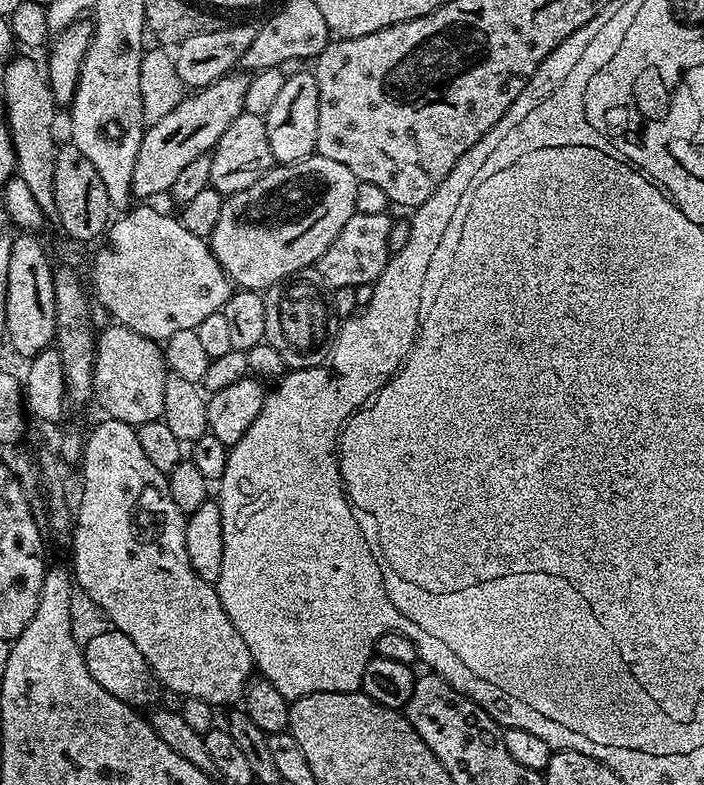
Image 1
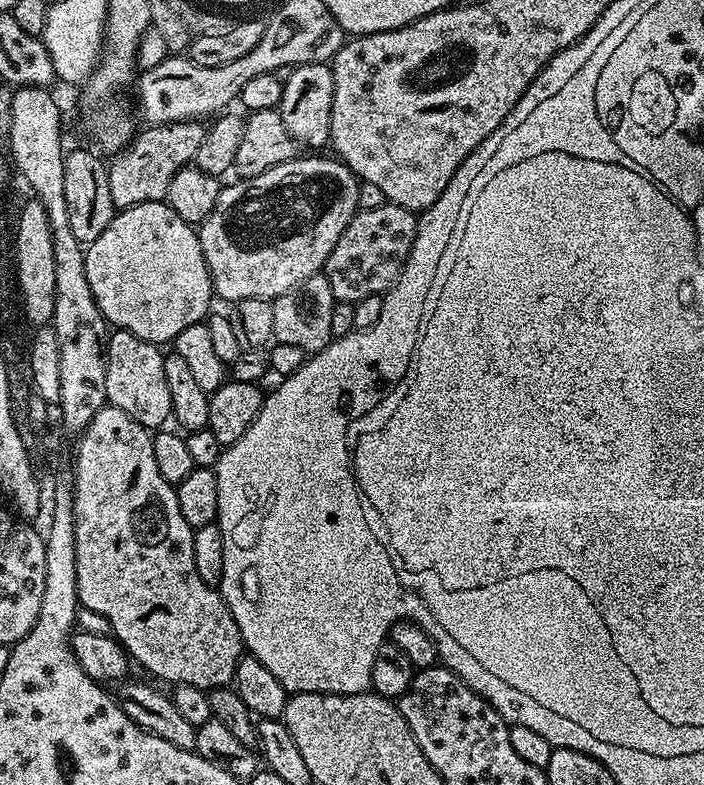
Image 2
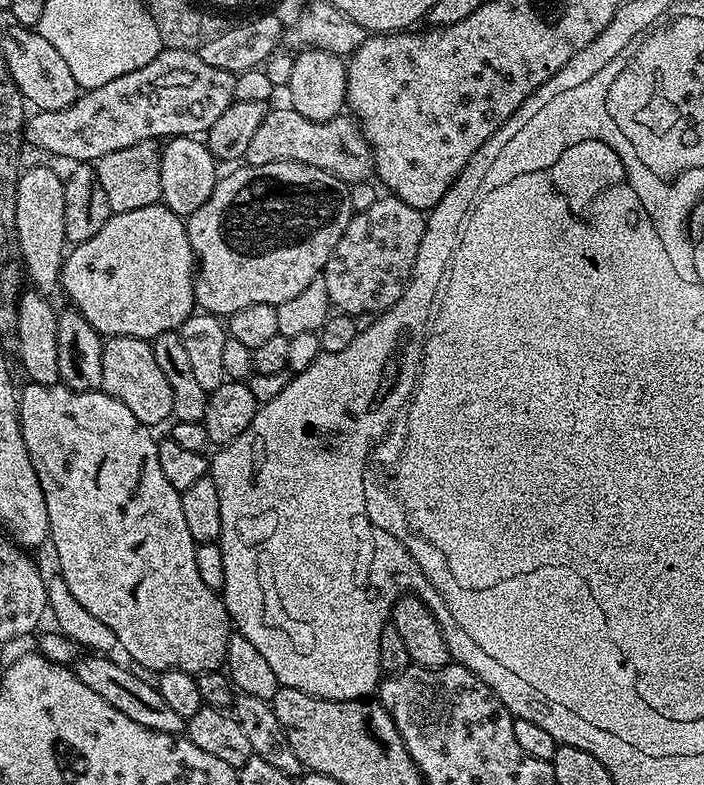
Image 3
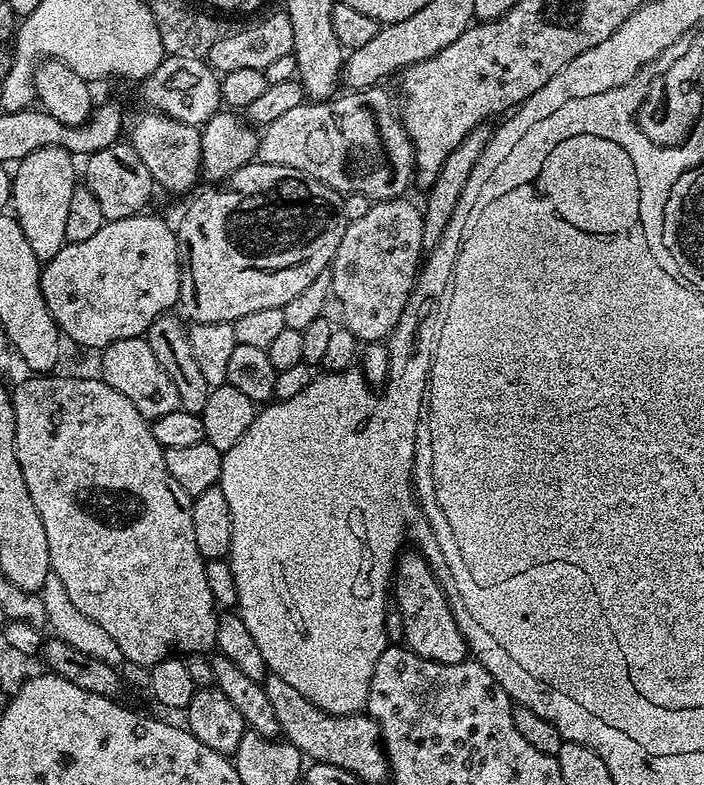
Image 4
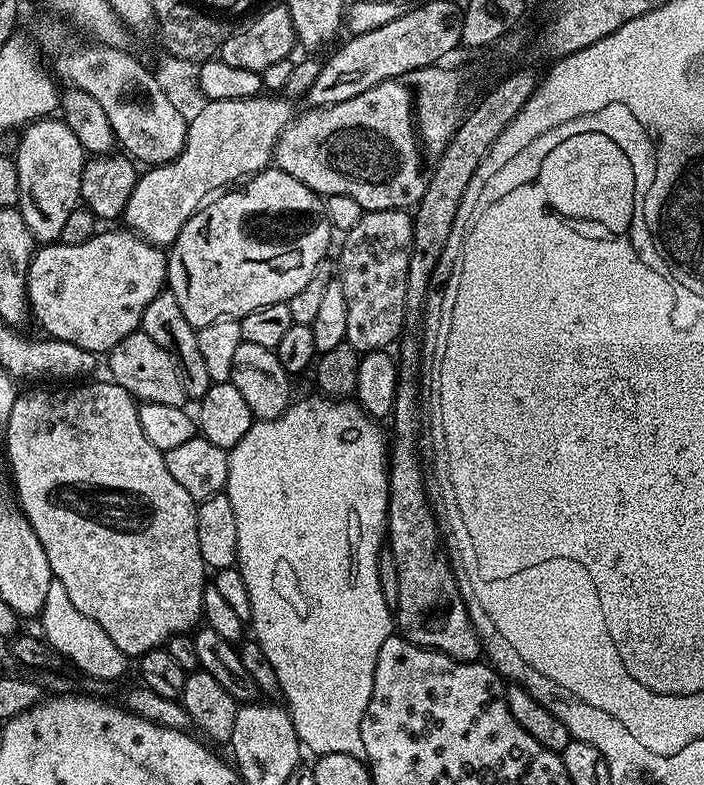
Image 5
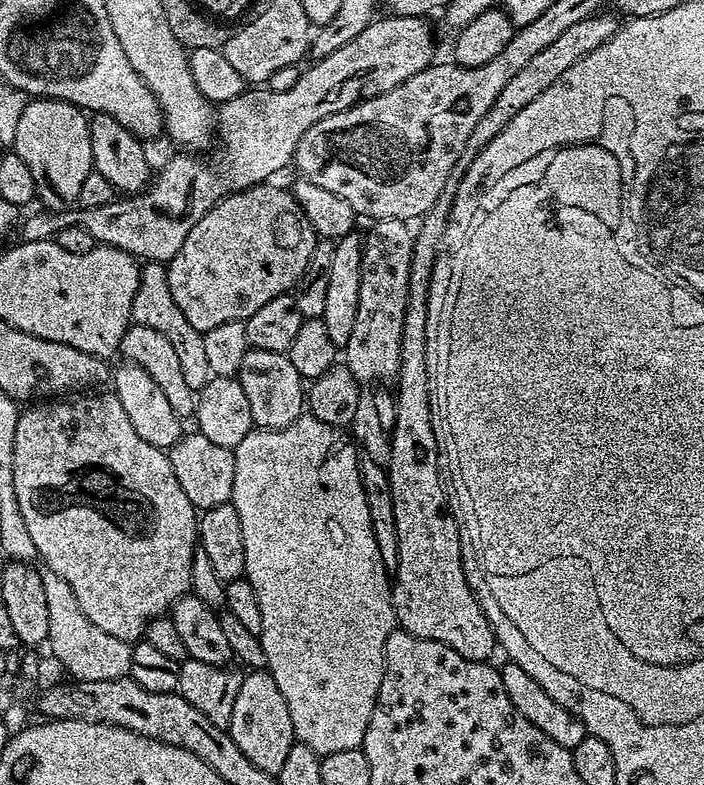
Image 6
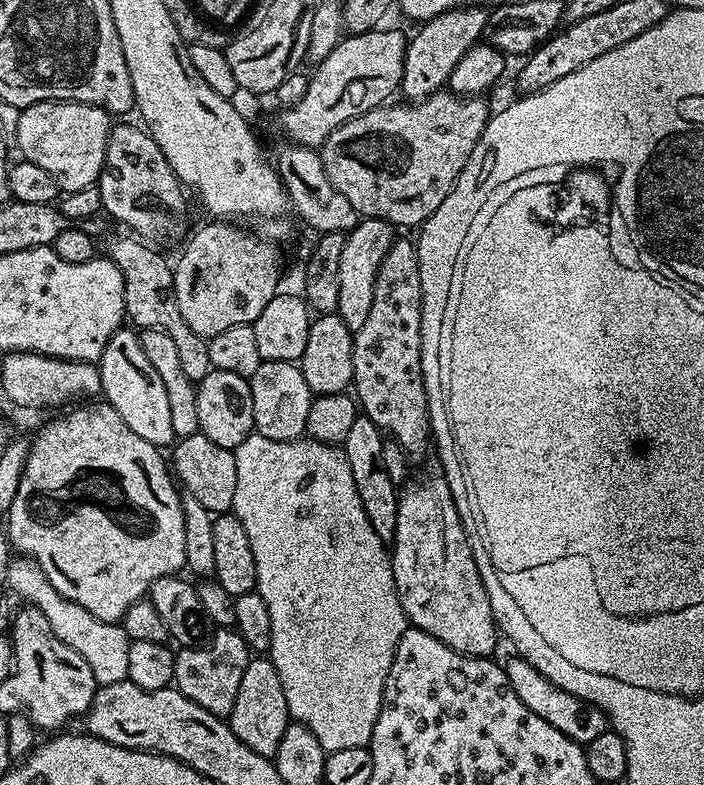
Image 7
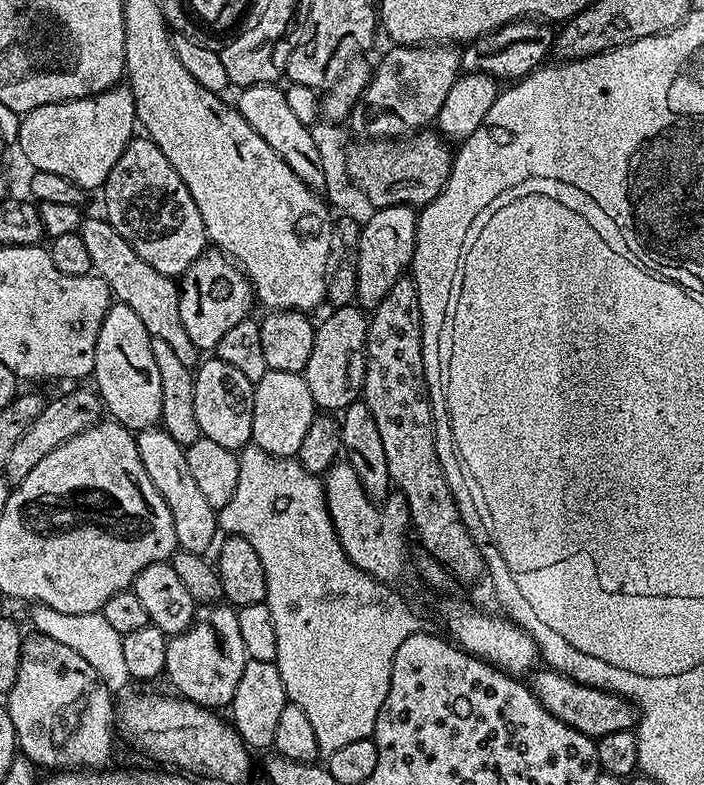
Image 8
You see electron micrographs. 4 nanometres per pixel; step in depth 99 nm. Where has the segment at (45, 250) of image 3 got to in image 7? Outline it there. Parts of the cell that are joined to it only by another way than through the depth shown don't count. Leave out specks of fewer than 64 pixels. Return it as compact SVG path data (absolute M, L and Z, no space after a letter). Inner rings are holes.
M39 100L37 104L31 104L21 111L15 147L20 148L19 155L23 159L34 162L34 166L42 166L42 170L46 170L46 174L54 178L61 193L77 192L99 181L100 172L104 169L108 136L113 127L113 117L104 108L93 104L75 104L73 100Z

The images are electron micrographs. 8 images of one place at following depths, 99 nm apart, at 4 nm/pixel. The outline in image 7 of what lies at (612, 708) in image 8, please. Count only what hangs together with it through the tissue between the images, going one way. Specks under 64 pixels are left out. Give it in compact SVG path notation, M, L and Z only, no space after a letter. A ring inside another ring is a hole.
M513 655L512 660L503 661L502 667L514 694L518 694L518 699L526 706L526 710L534 710L538 718L543 718L545 722L550 722L554 730L562 730L566 738L570 738L579 744L589 744L598 738L598 734L609 731L610 725L608 717L598 706L578 698L575 692L562 690L562 686L554 686L546 674L538 674L530 662L526 662L522 657Z

